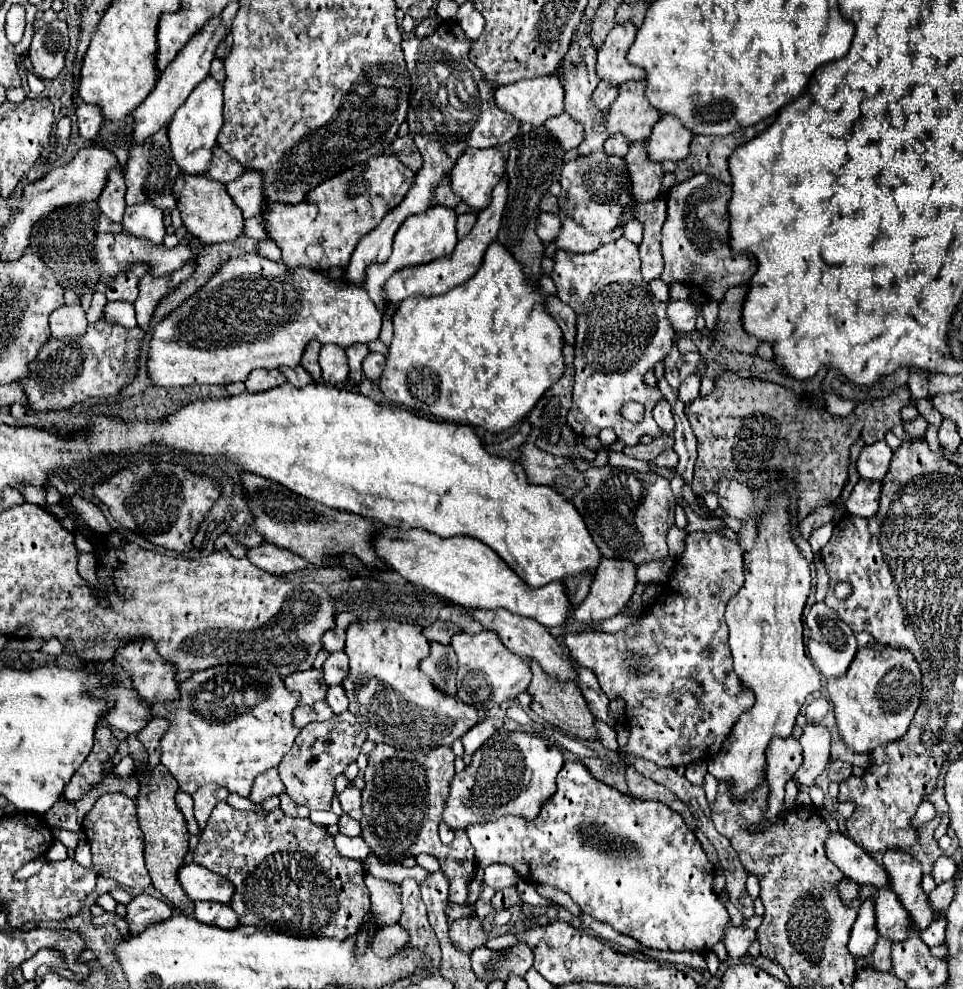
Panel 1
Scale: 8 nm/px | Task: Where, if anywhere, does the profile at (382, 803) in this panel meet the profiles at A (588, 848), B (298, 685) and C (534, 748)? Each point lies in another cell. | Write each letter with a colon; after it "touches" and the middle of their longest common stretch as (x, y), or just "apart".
A: touches (472, 847)
B: apart
C: touches (445, 797)

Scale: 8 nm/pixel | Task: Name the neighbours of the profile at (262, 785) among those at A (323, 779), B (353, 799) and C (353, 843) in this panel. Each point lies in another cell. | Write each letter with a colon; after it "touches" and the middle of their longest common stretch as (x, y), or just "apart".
A: touches (280, 779)
B: apart
C: apart

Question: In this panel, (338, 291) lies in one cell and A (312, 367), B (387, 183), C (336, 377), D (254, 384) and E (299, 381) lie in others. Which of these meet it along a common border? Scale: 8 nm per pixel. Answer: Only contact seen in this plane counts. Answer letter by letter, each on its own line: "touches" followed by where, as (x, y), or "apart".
A: touches (307, 345)
B: touches (301, 265)
C: touches (335, 344)
D: touches (260, 368)
E: touches (289, 366)

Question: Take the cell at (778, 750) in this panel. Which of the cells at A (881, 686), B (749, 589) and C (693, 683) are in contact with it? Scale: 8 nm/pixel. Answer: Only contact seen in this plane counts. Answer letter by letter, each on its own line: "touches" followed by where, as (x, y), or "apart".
A: apart
B: touches (767, 749)
C: apart

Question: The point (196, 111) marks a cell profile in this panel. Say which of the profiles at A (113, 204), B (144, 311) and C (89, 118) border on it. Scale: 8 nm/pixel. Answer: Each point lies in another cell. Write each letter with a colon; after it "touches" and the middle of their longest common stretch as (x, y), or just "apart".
A: apart
B: apart
C: apart

